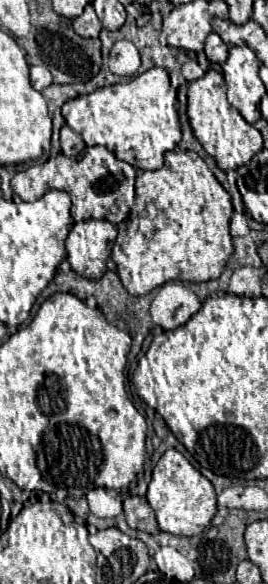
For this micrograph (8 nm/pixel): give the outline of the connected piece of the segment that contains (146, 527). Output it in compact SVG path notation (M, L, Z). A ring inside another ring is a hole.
M129 496L123 500L123 510L125 510L125 518L129 528L133 530L141 530L141 532L149 532L149 534L157 534L157 520L155 520L155 512L151 510L151 506L147 504L145 498L139 496Z

